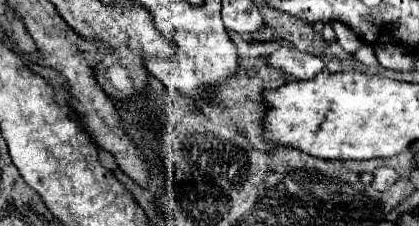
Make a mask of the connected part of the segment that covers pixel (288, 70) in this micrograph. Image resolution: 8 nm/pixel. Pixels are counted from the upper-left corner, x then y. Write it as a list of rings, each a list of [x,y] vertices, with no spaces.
[[[280,48],[280,50],[276,50],[276,54],[264,56],[264,62],[294,80],[308,80],[316,72],[324,70],[324,64],[318,56],[312,56],[308,52],[300,52],[296,48],[290,48],[290,50]]]

